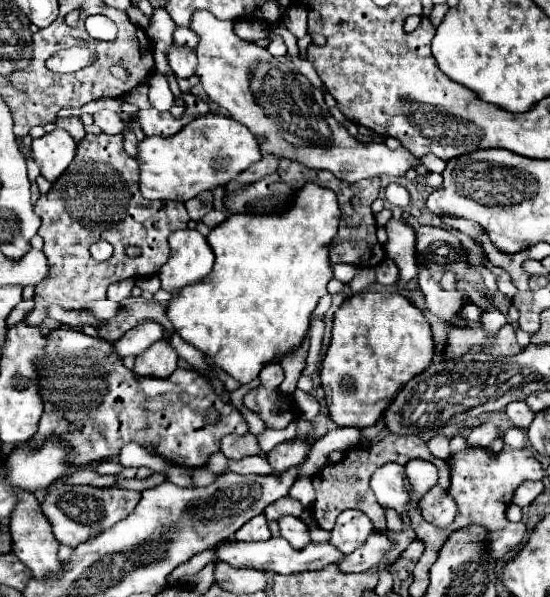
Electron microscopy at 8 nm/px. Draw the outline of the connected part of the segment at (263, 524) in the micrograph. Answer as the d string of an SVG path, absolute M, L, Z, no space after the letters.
M255 516L251 518L251 522L247 522L247 526L241 526L239 532L235 532L235 538L239 540L247 540L247 542L253 542L253 540L267 540L271 538L271 532L267 528L267 520L265 516Z

